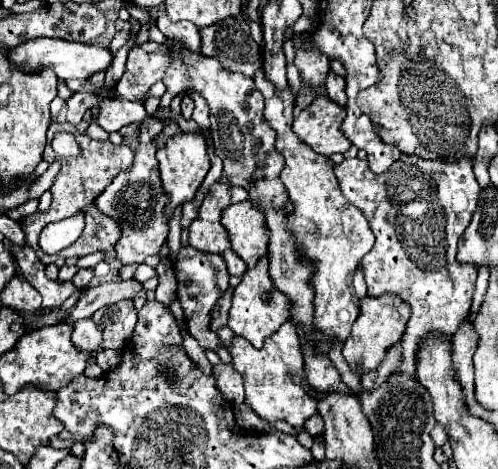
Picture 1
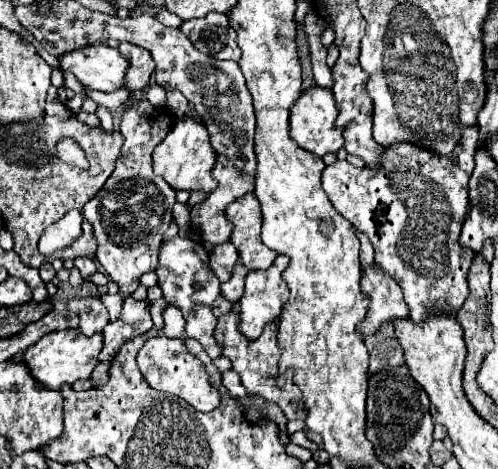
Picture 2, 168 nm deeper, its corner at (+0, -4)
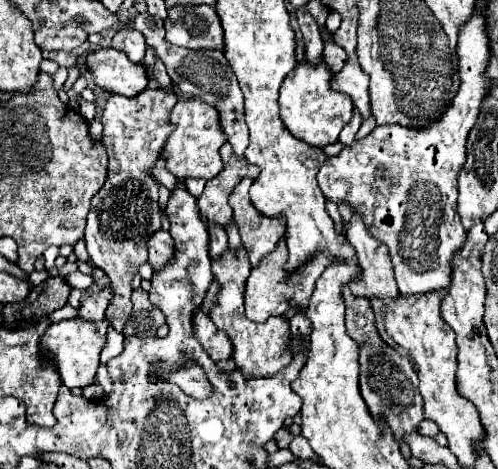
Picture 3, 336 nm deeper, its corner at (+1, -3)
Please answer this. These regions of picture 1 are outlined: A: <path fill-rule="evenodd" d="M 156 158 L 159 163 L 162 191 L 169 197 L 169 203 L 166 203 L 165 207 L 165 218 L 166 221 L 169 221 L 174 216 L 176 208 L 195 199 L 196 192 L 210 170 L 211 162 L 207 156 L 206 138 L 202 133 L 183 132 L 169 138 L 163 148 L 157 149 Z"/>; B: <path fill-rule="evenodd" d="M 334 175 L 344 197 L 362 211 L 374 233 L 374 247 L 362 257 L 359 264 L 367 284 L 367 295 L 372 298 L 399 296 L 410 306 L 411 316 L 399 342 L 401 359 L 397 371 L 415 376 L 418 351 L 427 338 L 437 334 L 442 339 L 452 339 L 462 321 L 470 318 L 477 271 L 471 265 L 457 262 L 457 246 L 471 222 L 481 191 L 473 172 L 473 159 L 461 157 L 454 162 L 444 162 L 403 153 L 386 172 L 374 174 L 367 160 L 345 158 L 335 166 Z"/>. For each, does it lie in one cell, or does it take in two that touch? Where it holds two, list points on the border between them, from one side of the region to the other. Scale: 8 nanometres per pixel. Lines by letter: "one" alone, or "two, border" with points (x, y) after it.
A: one
B: one

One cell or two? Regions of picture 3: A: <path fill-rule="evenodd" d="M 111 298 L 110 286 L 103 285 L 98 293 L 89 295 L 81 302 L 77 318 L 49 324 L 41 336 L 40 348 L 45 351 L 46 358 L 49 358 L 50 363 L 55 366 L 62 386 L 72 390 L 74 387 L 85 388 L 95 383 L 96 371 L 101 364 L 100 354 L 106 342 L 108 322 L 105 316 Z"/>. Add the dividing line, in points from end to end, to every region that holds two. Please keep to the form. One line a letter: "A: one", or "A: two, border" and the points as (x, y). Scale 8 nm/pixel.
A: two, border (77, 318), (89, 321), (104, 319)

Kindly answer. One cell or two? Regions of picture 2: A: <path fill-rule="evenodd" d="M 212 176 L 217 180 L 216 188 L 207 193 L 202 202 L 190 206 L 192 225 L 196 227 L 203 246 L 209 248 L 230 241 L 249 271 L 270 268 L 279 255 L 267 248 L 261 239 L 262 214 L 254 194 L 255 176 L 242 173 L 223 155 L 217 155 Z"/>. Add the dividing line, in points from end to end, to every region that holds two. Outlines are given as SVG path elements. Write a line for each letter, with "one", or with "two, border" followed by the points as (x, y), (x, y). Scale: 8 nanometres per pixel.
A: two, border (253, 191), (247, 191), (235, 199), (224, 211), (225, 216), (233, 225), (229, 240)

